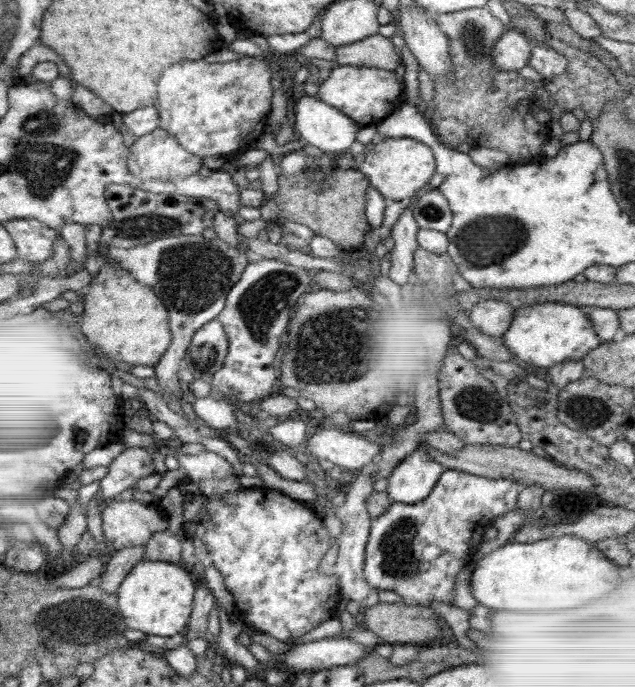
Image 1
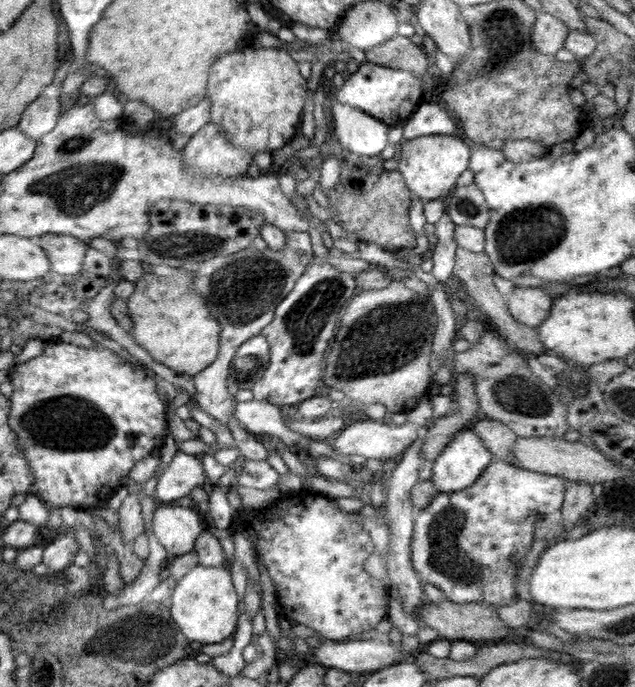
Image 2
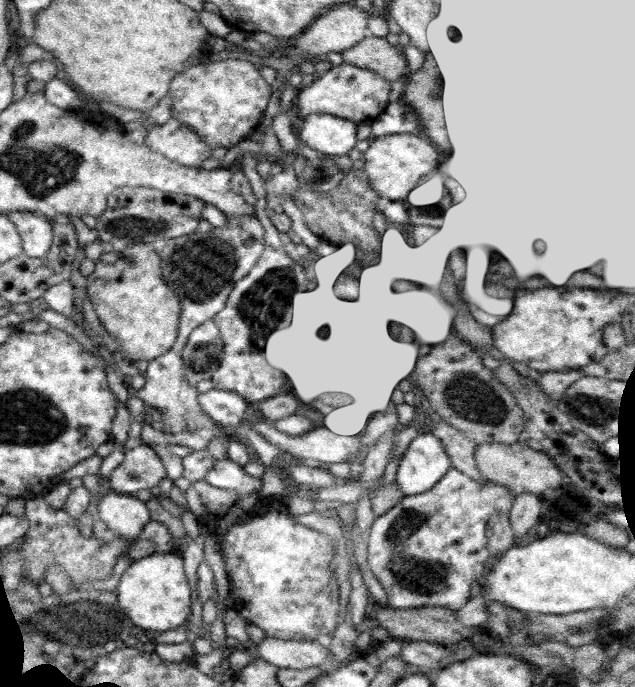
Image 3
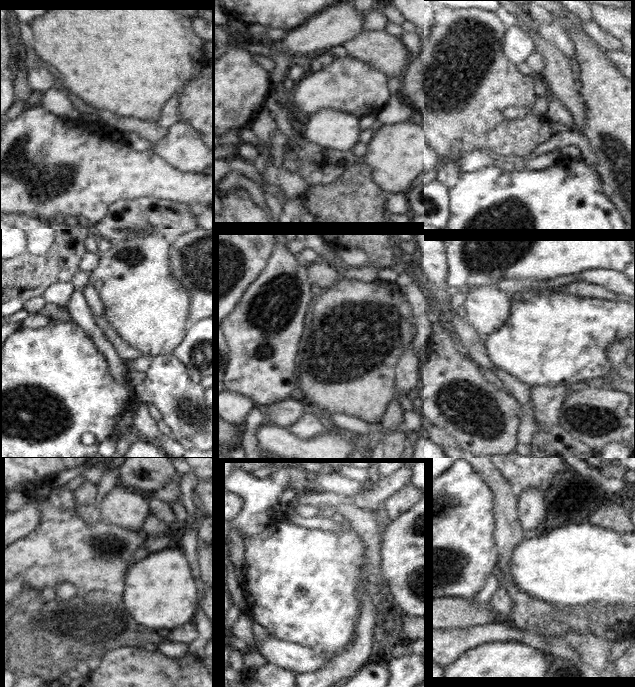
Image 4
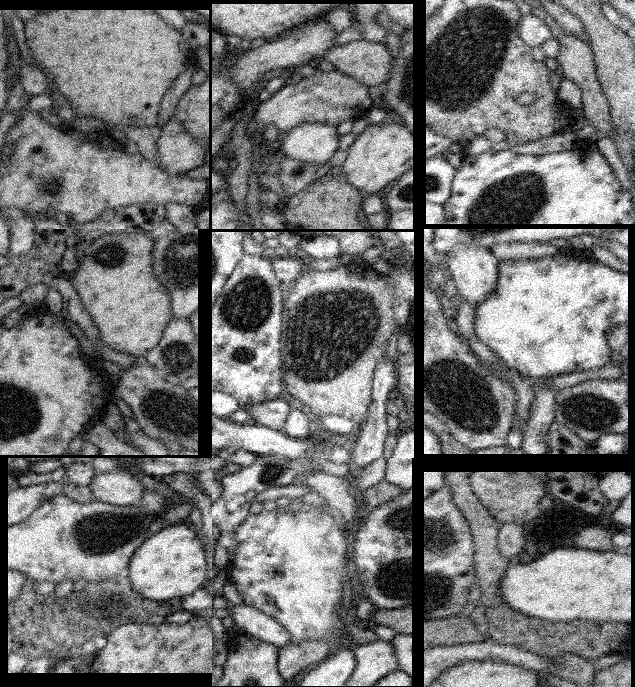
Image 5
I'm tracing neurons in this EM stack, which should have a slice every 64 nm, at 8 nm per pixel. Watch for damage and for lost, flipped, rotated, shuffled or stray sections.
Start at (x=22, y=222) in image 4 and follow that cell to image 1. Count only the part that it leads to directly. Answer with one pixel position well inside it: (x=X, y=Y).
(x=34, y=243)

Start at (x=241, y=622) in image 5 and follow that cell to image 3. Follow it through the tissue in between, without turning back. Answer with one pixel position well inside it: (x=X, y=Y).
(x=295, y=655)

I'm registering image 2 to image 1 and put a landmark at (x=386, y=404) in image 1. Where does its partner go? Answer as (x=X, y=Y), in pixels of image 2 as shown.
(x=423, y=396)

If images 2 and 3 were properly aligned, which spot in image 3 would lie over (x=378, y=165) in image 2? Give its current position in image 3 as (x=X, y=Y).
(x=341, y=163)

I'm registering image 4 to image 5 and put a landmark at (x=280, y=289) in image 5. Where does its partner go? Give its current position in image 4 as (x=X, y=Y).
(x=309, y=292)

